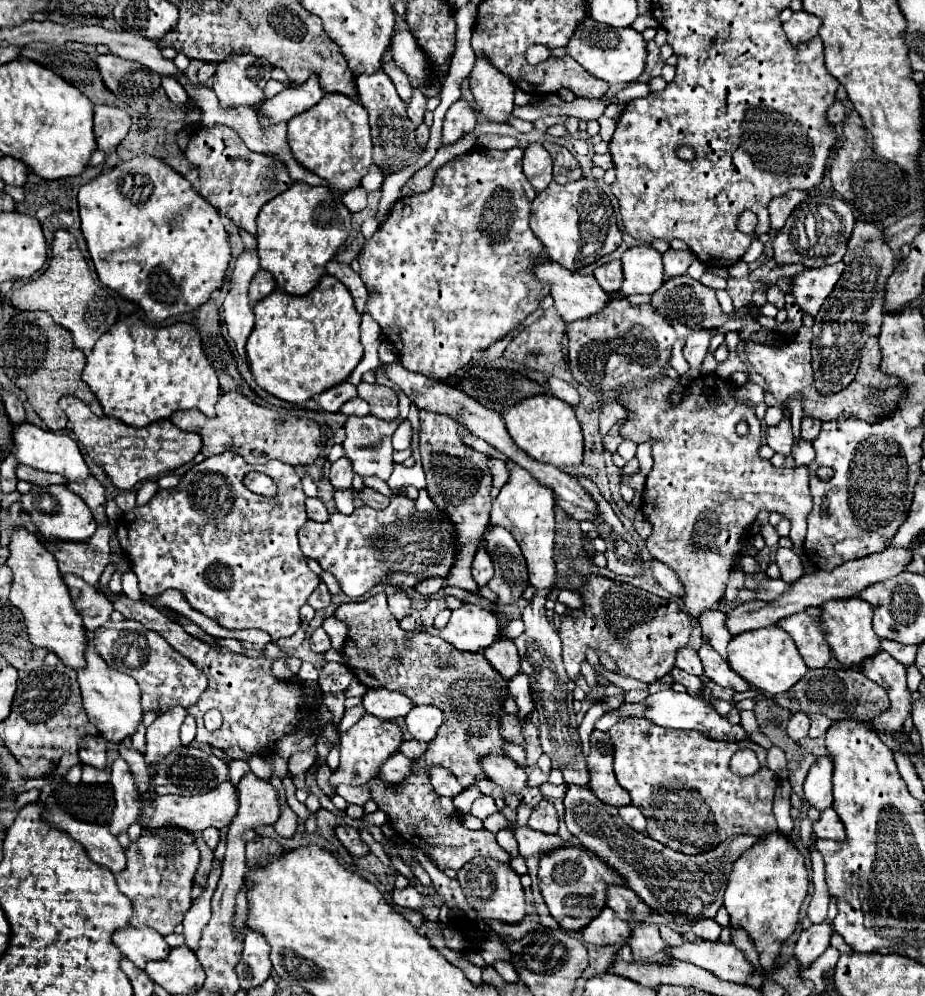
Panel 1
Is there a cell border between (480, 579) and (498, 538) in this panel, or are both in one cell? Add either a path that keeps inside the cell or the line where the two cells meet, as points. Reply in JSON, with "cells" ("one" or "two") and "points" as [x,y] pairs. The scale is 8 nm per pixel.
{"cells":"two","points":[[481,545],[491,555],[494,563],[494,575],[487,583],[487,586]]}

